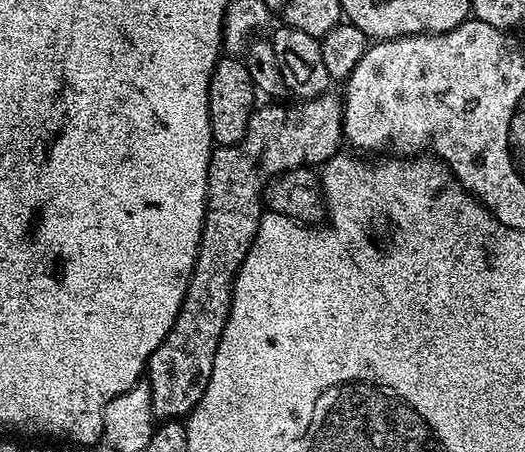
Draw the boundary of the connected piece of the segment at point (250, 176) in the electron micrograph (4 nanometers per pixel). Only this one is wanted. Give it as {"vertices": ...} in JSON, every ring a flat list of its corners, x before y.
{"vertices":[[327,91,316,99,302,100,288,108,283,105,258,106,247,123,246,137,232,147,221,145,212,152,207,178,206,219,202,225,202,237,189,289,173,321,173,329,169,329,165,341,161,341,161,345,157,345,149,357,145,372,146,383,151,387,152,409,160,420,179,421,190,415,201,401,205,385,209,385,213,357,217,357,217,345,221,343,221,333,231,308,231,285,240,265,246,262,249,245,259,228,259,219,263,214,263,190,268,181,289,168,322,164,340,150,339,143,343,141,343,106,342,100,331,94]]}

